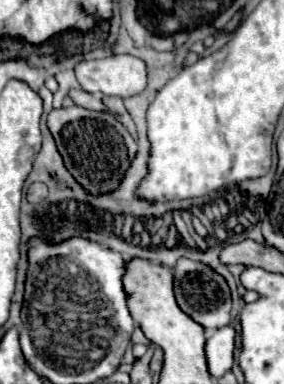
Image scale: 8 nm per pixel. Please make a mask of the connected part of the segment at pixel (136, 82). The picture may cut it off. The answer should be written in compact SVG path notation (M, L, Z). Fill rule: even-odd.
M133 55L83 61L75 67L81 87L93 95L133 97L147 87L147 65Z

